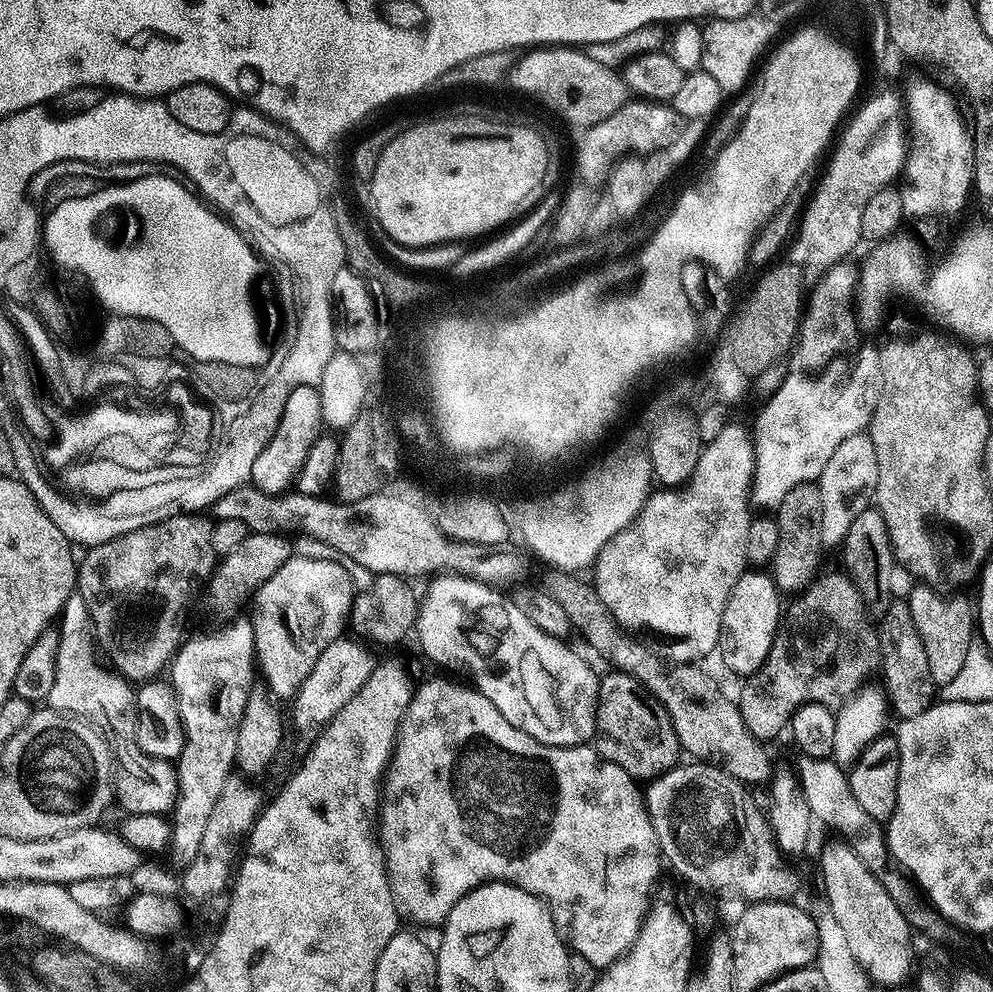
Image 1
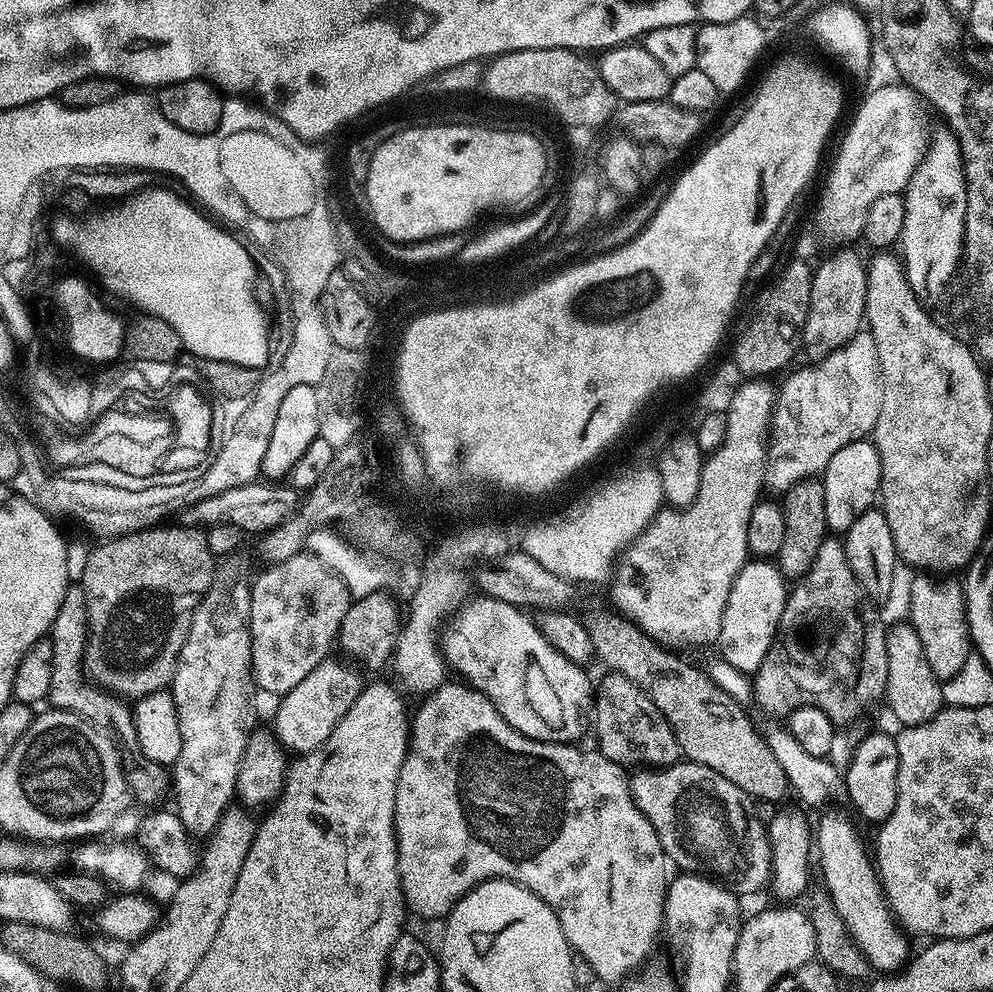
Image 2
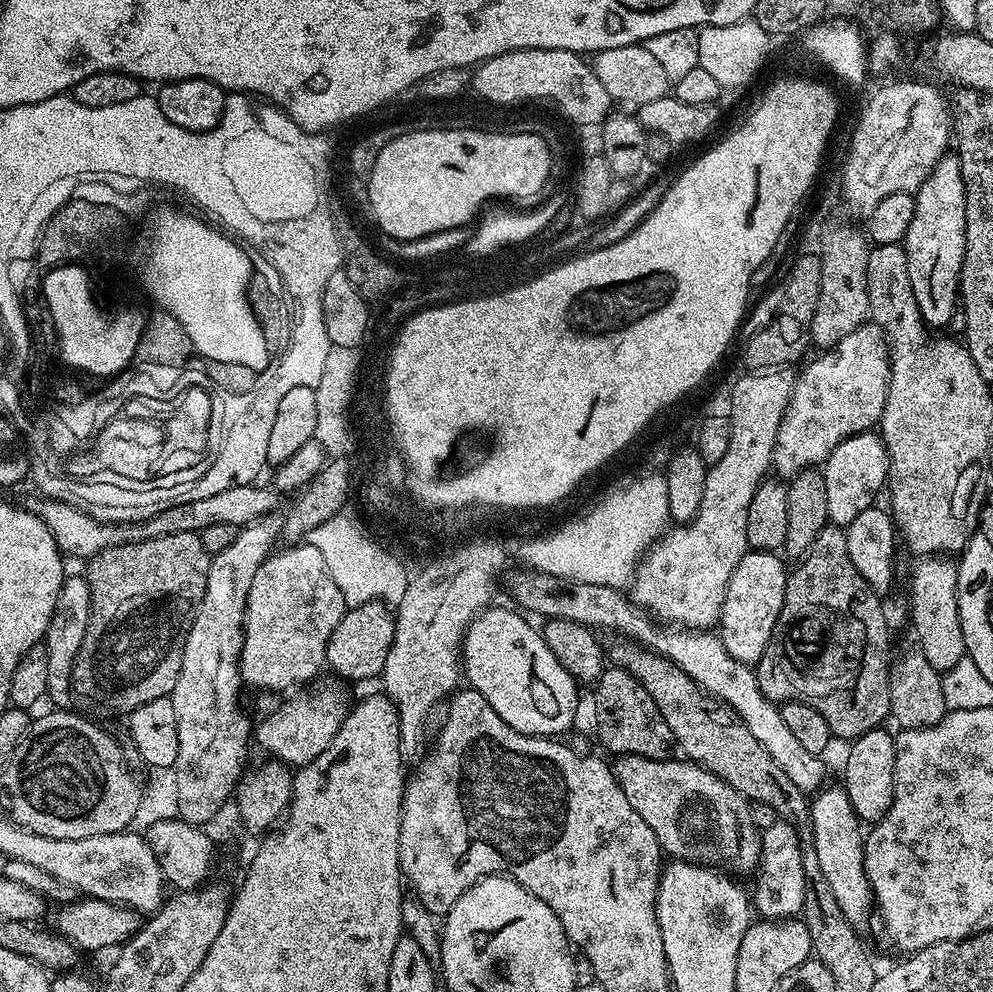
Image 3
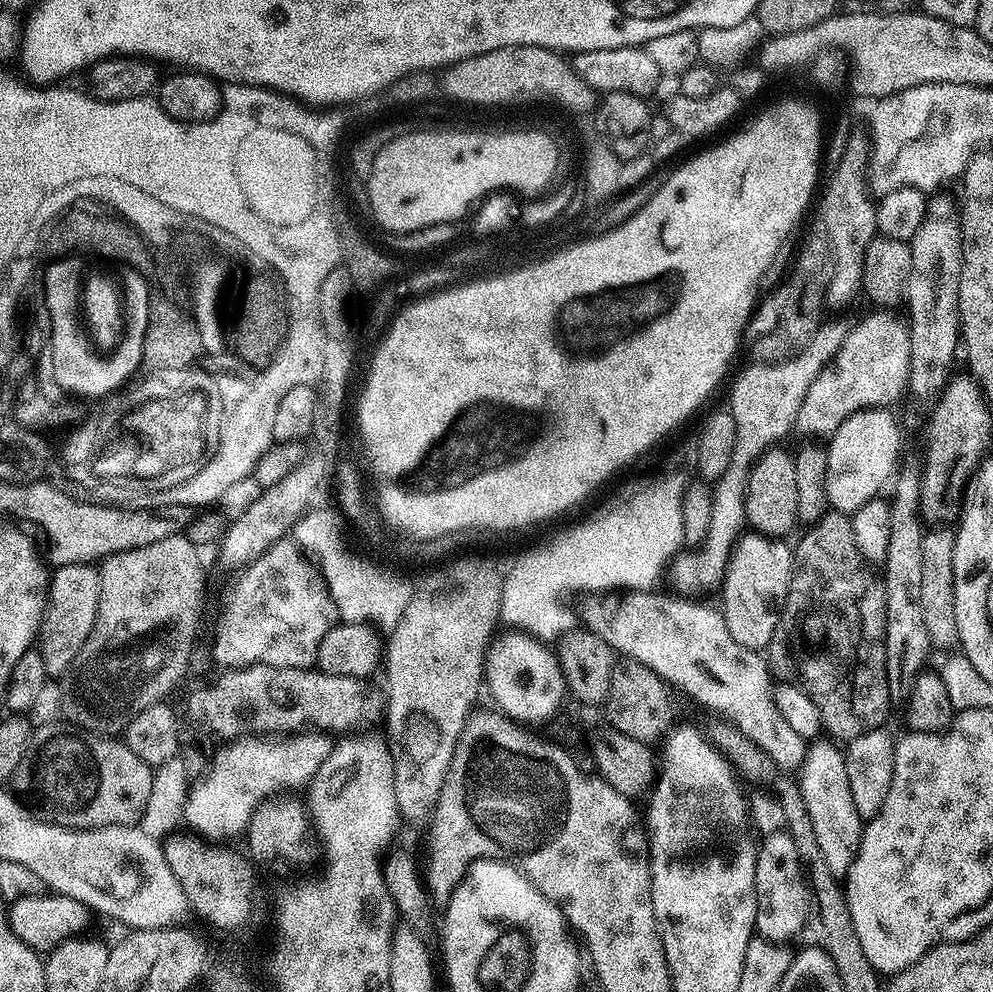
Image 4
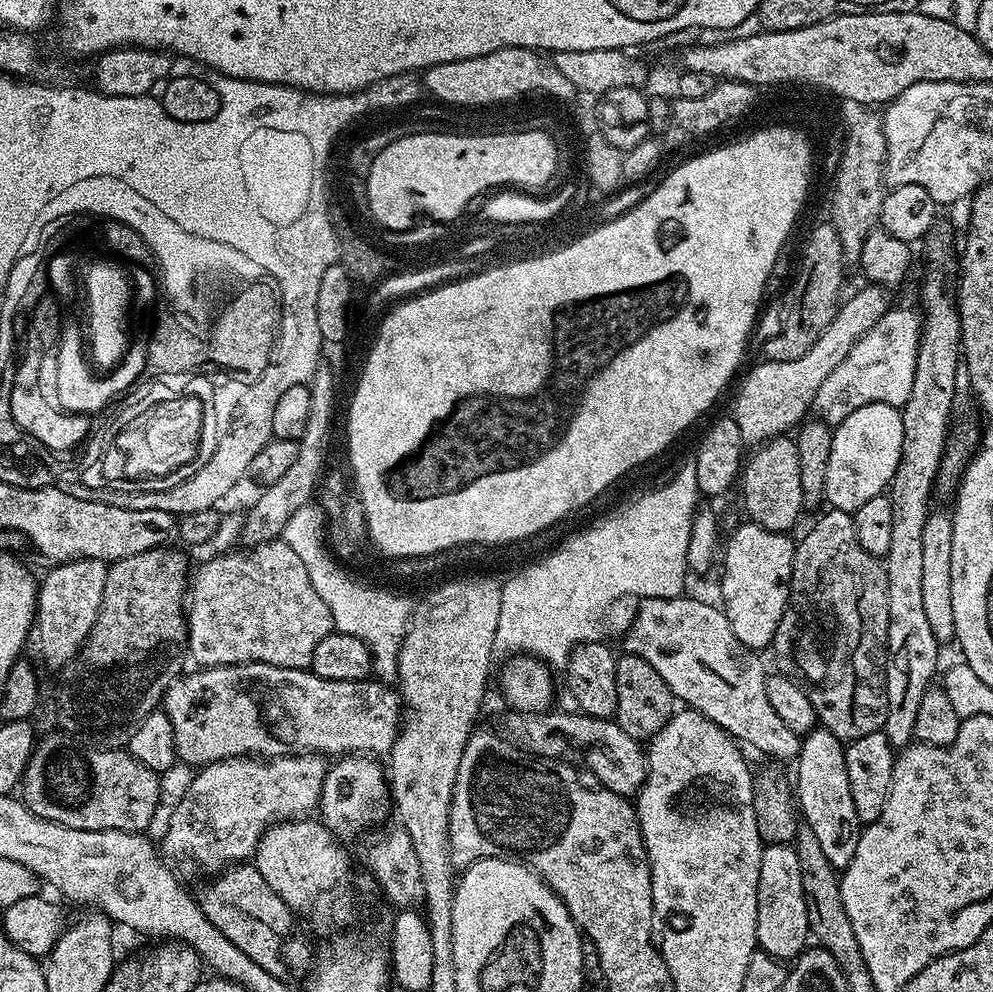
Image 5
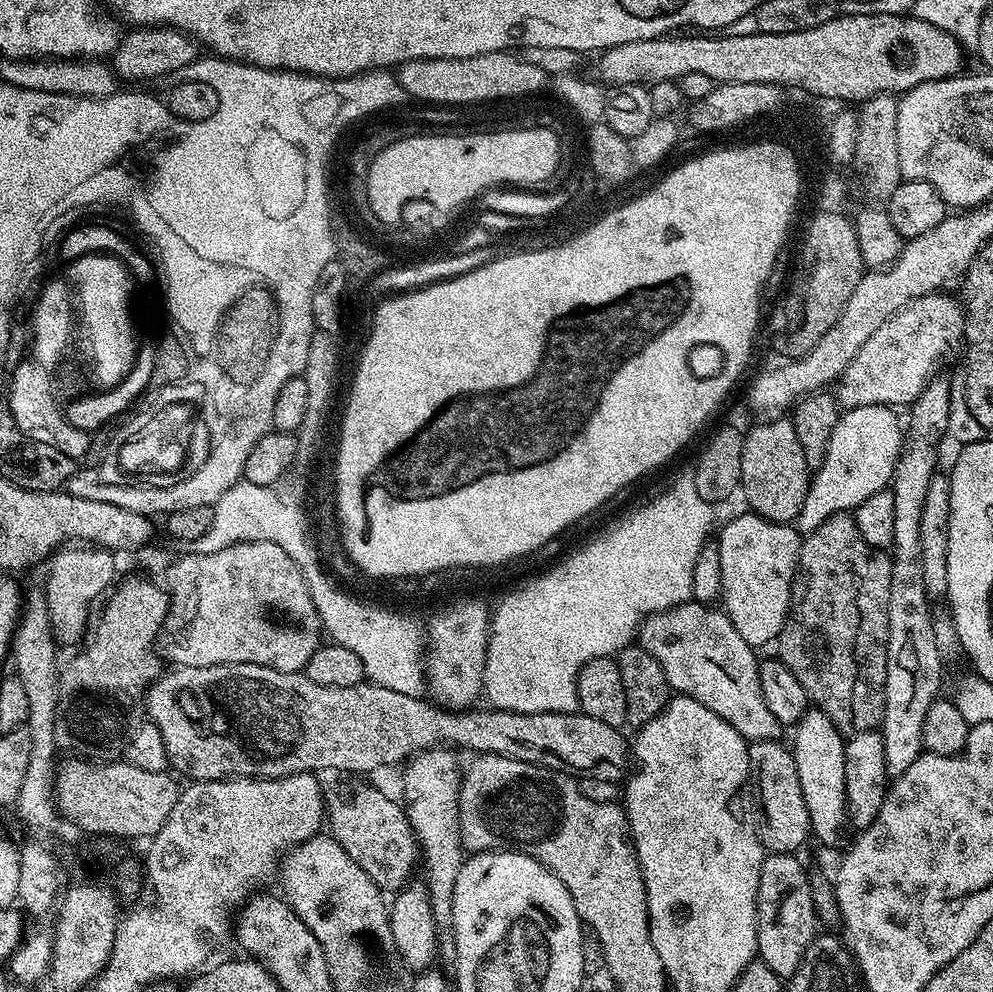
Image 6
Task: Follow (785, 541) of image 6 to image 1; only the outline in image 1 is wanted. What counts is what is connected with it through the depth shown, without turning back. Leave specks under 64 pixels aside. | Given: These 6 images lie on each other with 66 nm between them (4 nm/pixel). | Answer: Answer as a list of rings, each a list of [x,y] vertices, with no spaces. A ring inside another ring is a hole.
[[[748,570],[738,578],[734,590],[730,590],[730,598],[726,602],[726,610],[722,610],[722,626],[720,627],[720,643],[718,656],[724,659],[724,664],[732,672],[737,672],[740,678],[747,678],[758,671],[766,662],[773,644],[777,643],[776,627],[782,624],[782,604],[780,608],[781,589],[776,587],[775,580],[764,570]]]

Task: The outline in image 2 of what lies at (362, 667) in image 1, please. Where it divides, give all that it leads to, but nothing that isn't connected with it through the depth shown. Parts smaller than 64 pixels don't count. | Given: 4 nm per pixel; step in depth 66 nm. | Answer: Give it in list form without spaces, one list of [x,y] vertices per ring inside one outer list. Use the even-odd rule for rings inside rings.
[[[329,658],[318,662],[294,690],[283,693],[279,697],[280,705],[276,708],[276,728],[274,735],[285,749],[293,748],[296,754],[313,752],[320,748],[330,738],[334,726],[354,706],[354,698],[358,698],[362,687],[362,679],[348,664]]]

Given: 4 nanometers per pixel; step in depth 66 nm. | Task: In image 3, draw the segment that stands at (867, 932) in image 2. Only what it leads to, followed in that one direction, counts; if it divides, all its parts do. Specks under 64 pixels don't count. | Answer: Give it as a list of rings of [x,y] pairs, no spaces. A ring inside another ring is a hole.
[[[823,787],[810,800],[812,814],[812,845],[816,851],[816,861],[830,882],[830,890],[834,890],[834,898],[838,898],[838,906],[842,906],[842,914],[851,924],[863,926],[872,911],[872,895],[868,875],[864,869],[865,833],[860,833],[862,821],[856,816],[854,806],[850,806],[850,798],[843,787]]]

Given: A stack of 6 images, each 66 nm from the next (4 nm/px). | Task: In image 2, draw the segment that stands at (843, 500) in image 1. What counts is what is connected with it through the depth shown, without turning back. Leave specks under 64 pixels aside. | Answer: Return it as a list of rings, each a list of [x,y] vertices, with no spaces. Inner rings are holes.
[[[871,439],[855,440],[842,446],[824,467],[822,483],[826,494],[826,522],[833,533],[843,534],[857,518],[877,503],[880,490],[880,459]]]

